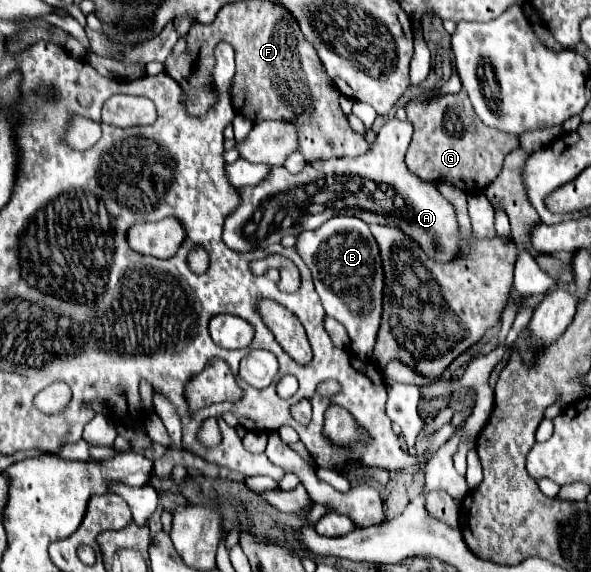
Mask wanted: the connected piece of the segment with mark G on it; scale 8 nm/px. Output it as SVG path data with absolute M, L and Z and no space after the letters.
M465 91L441 95L433 103L413 99L407 105L407 117L415 127L411 147L407 149L407 167L423 181L451 181L463 191L483 191L501 171L505 155L517 149L519 141L513 135L489 129L477 119Z

